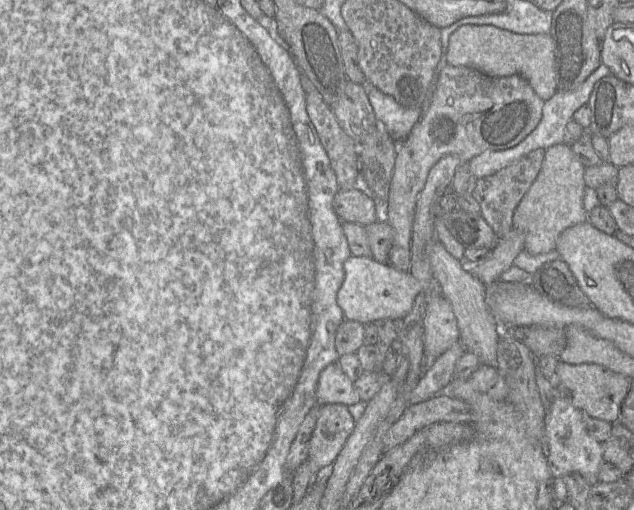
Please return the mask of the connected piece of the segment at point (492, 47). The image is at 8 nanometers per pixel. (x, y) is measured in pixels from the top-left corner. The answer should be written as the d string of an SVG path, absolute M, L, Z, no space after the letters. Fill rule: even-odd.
M463 25L450 35L447 62L453 66L467 66L476 69L490 77L521 75L544 101L557 92L555 45L550 33L518 34L492 25Z

